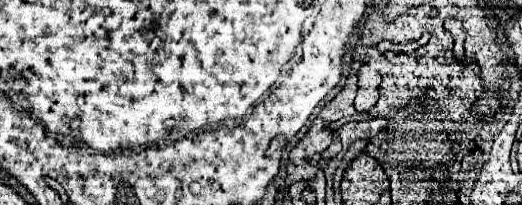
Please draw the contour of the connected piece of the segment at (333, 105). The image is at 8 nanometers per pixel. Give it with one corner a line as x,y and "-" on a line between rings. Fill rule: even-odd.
354,61
354,67
352,68
350,75
348,75
349,83
345,85
345,87
337,94
337,96
328,102
322,109
318,116
323,120
323,130
327,129
326,124
330,124
332,122
338,121
341,118
344,118
349,115
355,114
357,111
355,110
353,104
354,99
357,92
357,70
358,64
360,67
361,62
-
352,81
356,81
356,84

